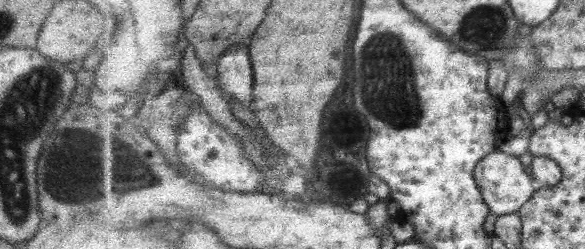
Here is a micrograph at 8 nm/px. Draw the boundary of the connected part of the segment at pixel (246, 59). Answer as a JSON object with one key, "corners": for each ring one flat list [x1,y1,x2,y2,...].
{"corners":[[236,44,219,61,219,80,222,90,245,107,253,108,255,98,254,63,250,46]]}

